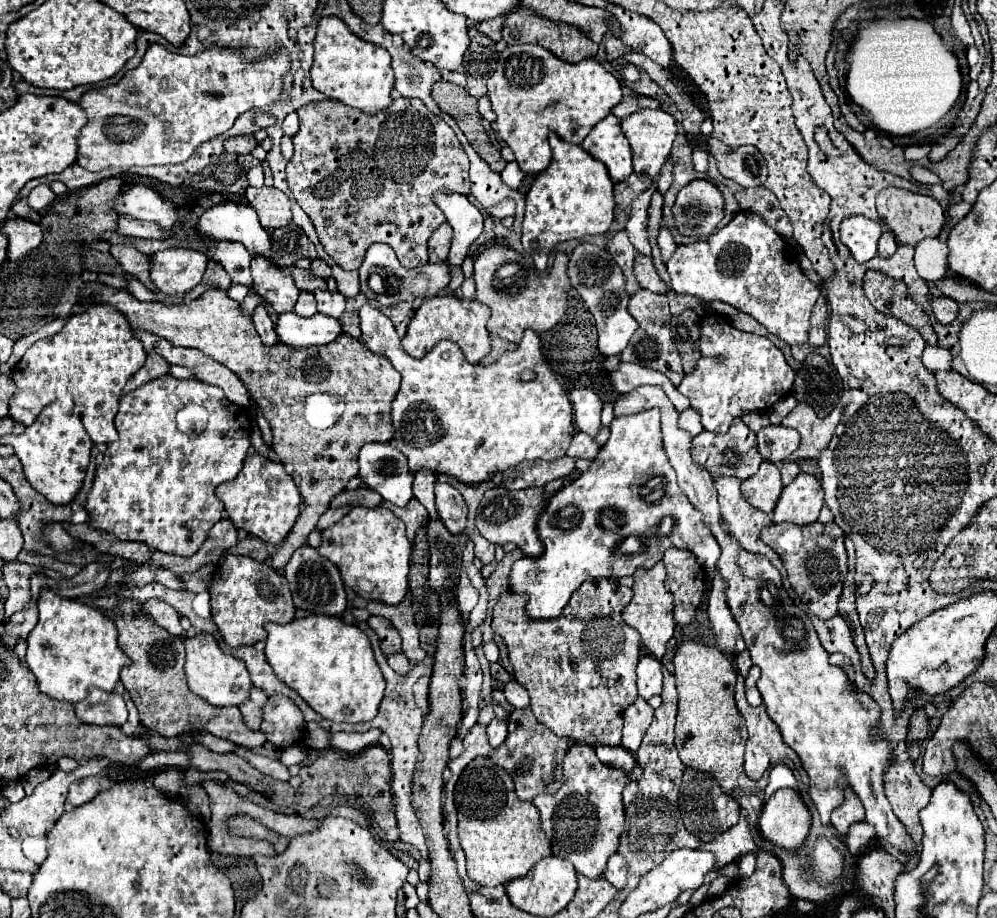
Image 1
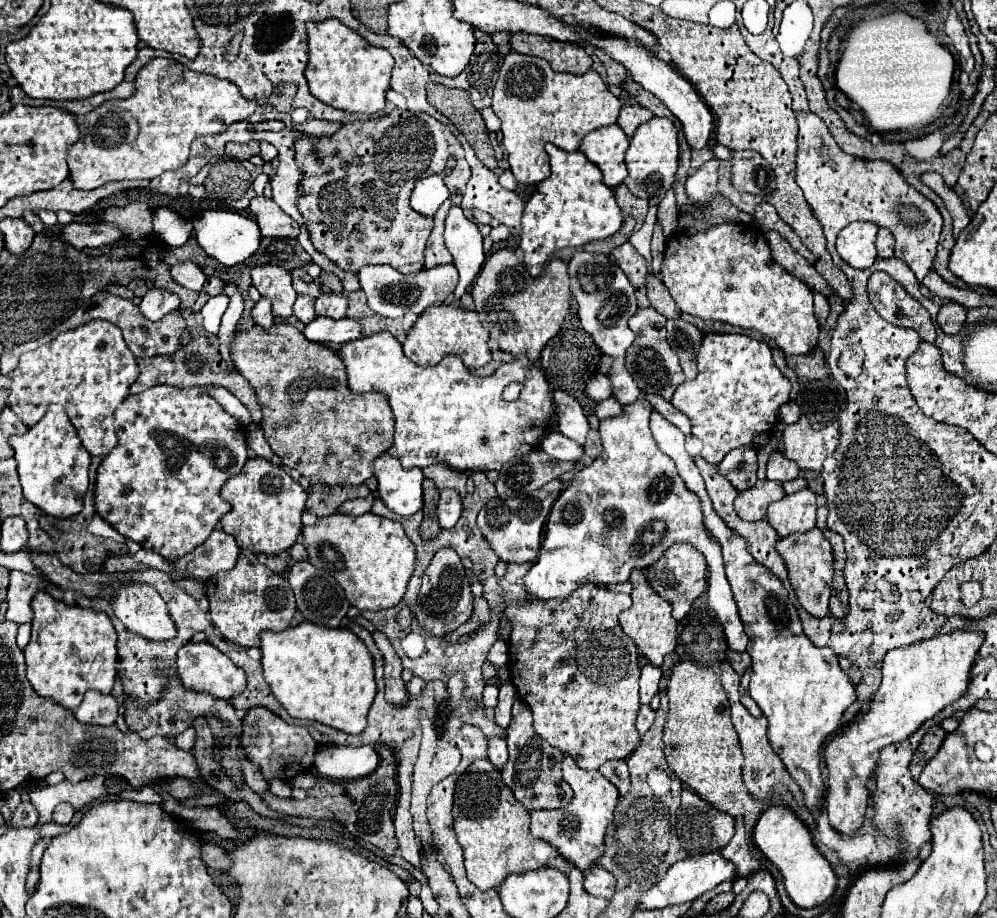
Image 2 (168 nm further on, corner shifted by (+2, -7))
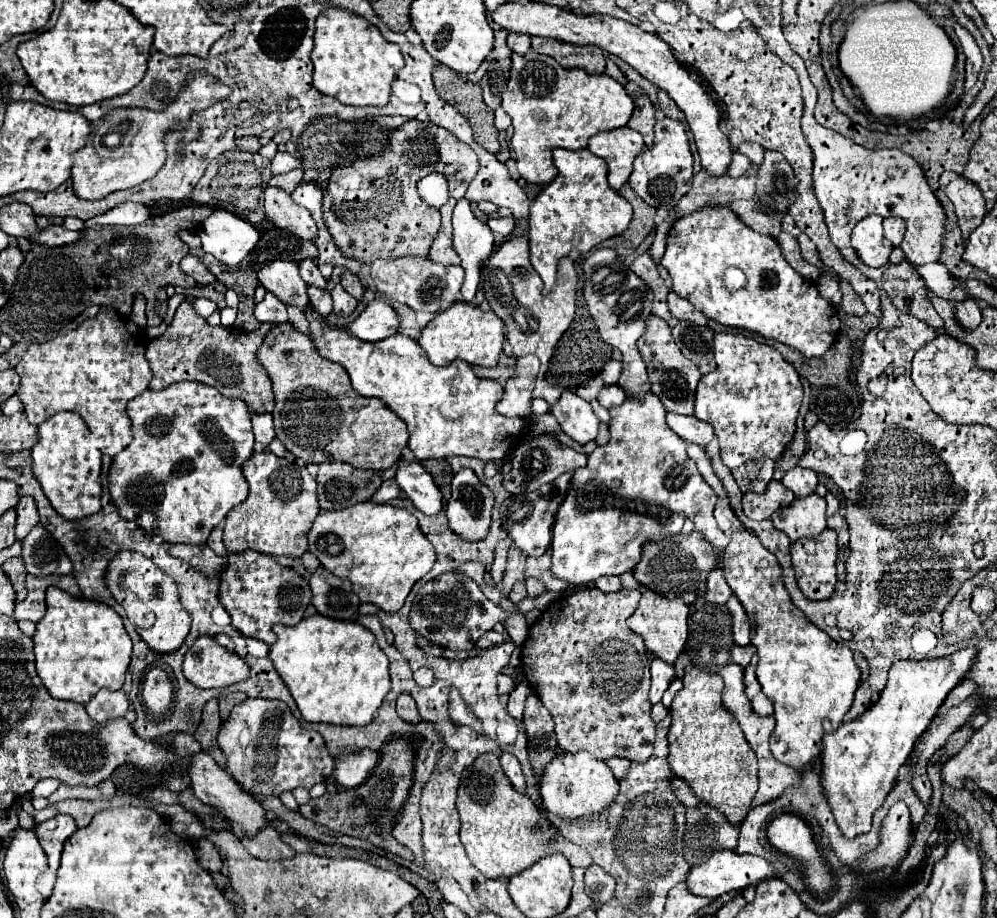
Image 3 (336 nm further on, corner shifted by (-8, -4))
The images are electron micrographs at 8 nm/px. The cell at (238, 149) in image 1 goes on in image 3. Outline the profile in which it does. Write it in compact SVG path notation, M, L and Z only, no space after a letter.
M242 136L236 140L236 144L240 150L246 150L246 152L258 152L262 146L260 136Z

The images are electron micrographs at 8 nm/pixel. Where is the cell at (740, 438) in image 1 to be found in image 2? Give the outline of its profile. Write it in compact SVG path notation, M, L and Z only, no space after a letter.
M754 447L732 449L716 467L728 481L732 481L738 491L744 491L756 483L758 463Z

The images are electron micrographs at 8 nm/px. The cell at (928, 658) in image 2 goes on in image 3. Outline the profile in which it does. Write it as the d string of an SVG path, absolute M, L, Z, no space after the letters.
M964 648L938 660L894 662L878 702L856 720L844 722L838 730L824 734L820 784L844 838L856 838L870 832L872 816L892 790L900 766L908 760L916 740L938 714L948 692L964 680L974 656L974 648Z

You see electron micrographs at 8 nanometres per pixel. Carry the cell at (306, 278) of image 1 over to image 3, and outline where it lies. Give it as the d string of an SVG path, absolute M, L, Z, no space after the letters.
M306 258L300 262L300 276L304 278L304 282L308 286L318 286L318 288L326 288L326 278L320 274L314 258Z

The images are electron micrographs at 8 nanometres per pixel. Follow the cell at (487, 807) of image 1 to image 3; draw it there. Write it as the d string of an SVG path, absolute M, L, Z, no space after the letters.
M486 754L480 756L478 760L474 760L472 766L468 766L462 772L462 780L458 786L458 798L456 798L456 808L460 812L462 818L462 828L460 828L460 840L466 848L466 854L470 858L470 862L488 878L500 878L500 876L514 876L522 870L526 870L528 866L532 866L534 862L538 862L544 856L550 854L564 854L570 862L570 866L582 866L588 868L592 864L590 854L584 848L578 848L576 844L568 842L554 826L550 826L550 822L546 820L546 816L538 810L538 806L526 796L526 794L518 794L510 780L506 780L500 760L496 754Z

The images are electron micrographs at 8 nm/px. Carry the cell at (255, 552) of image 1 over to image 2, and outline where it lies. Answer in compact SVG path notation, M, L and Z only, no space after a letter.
M256 555L258 557L258 561L262 561L268 569L272 569L274 573L282 573L284 571L284 575L286 575L286 571L288 571L288 563L284 561L284 559L280 559L280 557L266 557L266 555Z

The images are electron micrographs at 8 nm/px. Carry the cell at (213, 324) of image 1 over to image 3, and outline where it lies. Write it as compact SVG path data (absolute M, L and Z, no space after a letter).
M288 322L278 324L262 342L258 360L274 384L276 408L272 416L276 438L280 438L296 458L314 464L338 460L368 470L384 470L398 462L408 444L406 424L378 398L356 394L350 388L350 378L344 368L324 360L316 352L310 336L298 332Z

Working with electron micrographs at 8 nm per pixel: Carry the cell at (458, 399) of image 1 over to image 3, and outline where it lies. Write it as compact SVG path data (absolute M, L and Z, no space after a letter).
M304 308L304 314L310 322L312 330L312 342L318 350L318 354L326 360L332 360L340 364L350 380L356 392L360 392L366 398L378 398L382 400L400 420L406 422L410 442L408 446L414 450L418 460L428 460L428 458L448 458L448 456L470 456L470 458L480 458L480 460L502 460L514 444L522 440L522 424L524 420L520 418L506 418L496 412L496 402L502 398L504 388L498 382L492 380L480 380L470 364L462 360L454 360L450 366L438 368L434 366L426 356L424 350L418 346L416 340L396 334L380 342L364 342L358 340L356 336L350 336L350 332L342 332L342 328L332 326L324 322L314 308Z

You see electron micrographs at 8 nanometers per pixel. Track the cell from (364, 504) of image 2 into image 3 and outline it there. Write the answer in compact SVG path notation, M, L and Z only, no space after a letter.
M392 478L392 480L386 480L386 482L382 482L382 486L380 486L380 490L374 494L374 502L388 502L388 500L392 500L392 498L398 498L402 494L402 490L398 490L398 484L396 484L396 480Z

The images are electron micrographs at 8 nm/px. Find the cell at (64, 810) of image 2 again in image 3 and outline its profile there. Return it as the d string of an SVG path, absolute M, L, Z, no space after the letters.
M60 814L56 818L50 818L46 822L40 822L36 826L36 834L38 834L38 840L48 856L48 864L50 864L50 870L56 872L58 866L60 866L60 854L62 854L62 848L64 848L64 842L76 832L76 822L72 816L66 816L66 814Z

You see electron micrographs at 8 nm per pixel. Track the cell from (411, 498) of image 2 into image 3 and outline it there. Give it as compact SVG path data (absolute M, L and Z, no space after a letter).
M420 462L400 464L396 472L396 482L420 512L428 516L442 512L442 492Z

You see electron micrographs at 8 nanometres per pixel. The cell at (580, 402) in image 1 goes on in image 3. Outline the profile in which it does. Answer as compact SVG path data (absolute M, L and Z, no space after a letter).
M566 390L562 398L552 406L552 414L556 416L562 430L578 444L586 444L596 438L598 432L598 416L594 414L592 406L576 396L574 392Z

